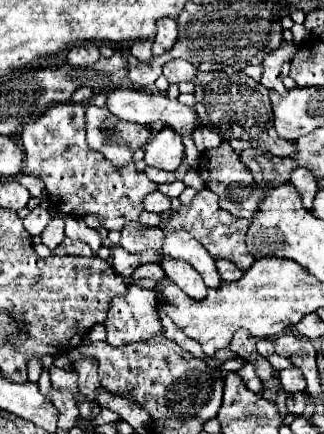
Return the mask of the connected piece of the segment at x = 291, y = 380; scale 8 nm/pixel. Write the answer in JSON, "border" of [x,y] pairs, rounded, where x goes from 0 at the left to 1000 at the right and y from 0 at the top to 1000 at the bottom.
{"border":[[[898,843],[886,853],[861,857],[861,880],[886,903],[935,903],[941,899],[941,871],[923,848]]]}

